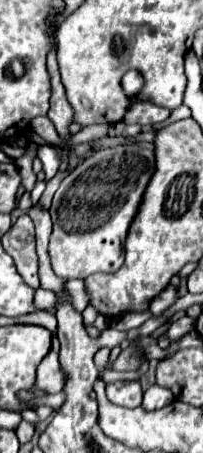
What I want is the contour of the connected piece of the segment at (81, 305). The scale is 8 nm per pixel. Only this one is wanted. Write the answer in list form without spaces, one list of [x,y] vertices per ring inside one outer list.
[[[67,281],[67,283],[65,283],[65,289],[67,289],[67,293],[63,293],[63,295],[67,295],[67,301],[71,301],[71,305],[73,305],[79,313],[83,313],[83,309],[87,307],[87,295],[83,293],[81,283]]]

